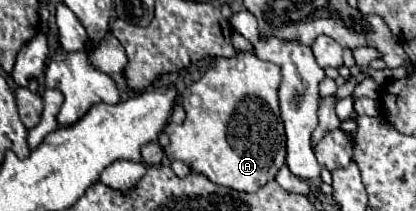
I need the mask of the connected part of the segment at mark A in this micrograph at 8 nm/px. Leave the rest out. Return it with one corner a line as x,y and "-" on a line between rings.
238,51
234,57
218,59
200,81
182,91
186,119
182,125
166,125
164,133
170,137
166,157
186,163
190,173
204,175
228,189
258,191
274,179
286,159
286,135
278,109
280,83
278,65
258,59
254,53

